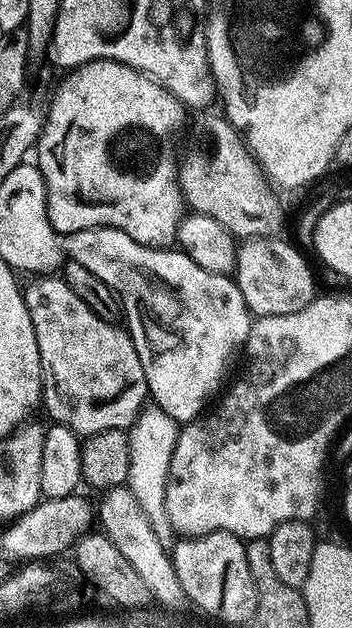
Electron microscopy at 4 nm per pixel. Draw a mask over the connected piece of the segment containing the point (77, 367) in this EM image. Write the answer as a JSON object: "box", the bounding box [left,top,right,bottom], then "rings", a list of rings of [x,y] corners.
{"box":[24,276,148,436],"rings":[[[38,276],[31,282],[34,283],[30,287],[25,287],[24,297],[28,308],[28,316],[32,316],[32,328],[36,332],[36,348],[40,348],[40,360],[42,361],[41,405],[44,410],[46,406],[47,412],[50,413],[49,421],[59,426],[66,426],[73,434],[79,436],[99,434],[105,430],[126,430],[130,423],[137,418],[138,412],[148,396],[146,381],[144,380],[144,368],[140,368],[140,356],[136,356],[136,348],[132,344],[129,333],[121,325],[114,322],[105,322],[100,316],[96,316],[92,312],[92,308],[88,308],[88,304],[84,304],[84,300],[80,300],[80,296],[76,296],[76,292],[72,292],[72,288],[68,288],[65,277]]]}

